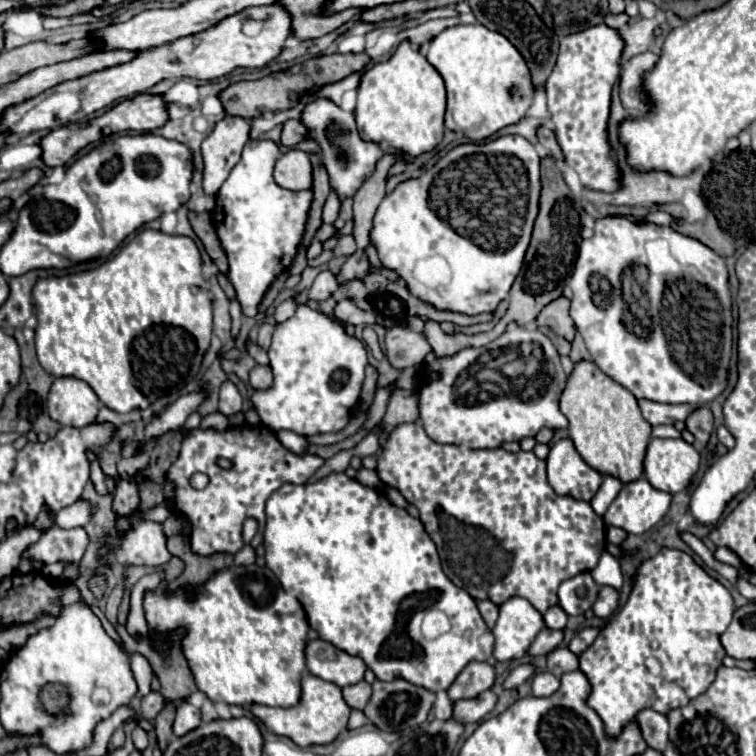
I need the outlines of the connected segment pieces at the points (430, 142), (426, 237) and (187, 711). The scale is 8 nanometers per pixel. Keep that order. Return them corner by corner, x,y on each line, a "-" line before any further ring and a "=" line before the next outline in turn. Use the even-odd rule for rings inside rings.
402,40
390,60
378,62
362,74
354,114
364,140
388,142
408,156
418,156
442,142
444,110
446,90
440,72
410,40
=
500,136
496,140
490,140
486,144
460,144
452,148
446,156
442,156
430,170
426,170
420,178
410,178
400,182
386,198
380,202
374,218
372,218
372,228
370,228
370,244
376,248
378,258
384,268
394,270
408,286
410,294
416,296
418,300
434,306
436,310
448,310
448,312
460,312
468,316
478,316
478,314
494,314
498,304
508,296
520,266
524,262
524,254
530,242
532,234
532,224
538,214
538,196
540,196
540,156
534,150
534,146
522,138
522,136
=
186,700
180,702
180,706
176,708
176,718
172,724
172,730
176,736
184,736
190,730
194,730
196,726
200,726
200,710
194,708
192,704
188,704

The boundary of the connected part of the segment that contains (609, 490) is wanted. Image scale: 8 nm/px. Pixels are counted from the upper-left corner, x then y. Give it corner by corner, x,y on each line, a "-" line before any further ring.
604,476
604,484
600,486
596,498
592,498
592,508
596,510
596,514
604,514
610,506
610,502
616,498
616,494
620,492
622,488
622,482
616,478
616,476

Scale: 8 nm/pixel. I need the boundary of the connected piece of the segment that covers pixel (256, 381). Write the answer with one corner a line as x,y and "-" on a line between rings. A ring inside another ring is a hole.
254,366
250,372
250,386
256,390
264,390
272,384
272,370
270,366

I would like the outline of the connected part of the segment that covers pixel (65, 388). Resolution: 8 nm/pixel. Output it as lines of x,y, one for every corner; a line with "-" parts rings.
54,378
48,394
50,418
62,426
82,428
96,420
100,400
96,392
78,378

